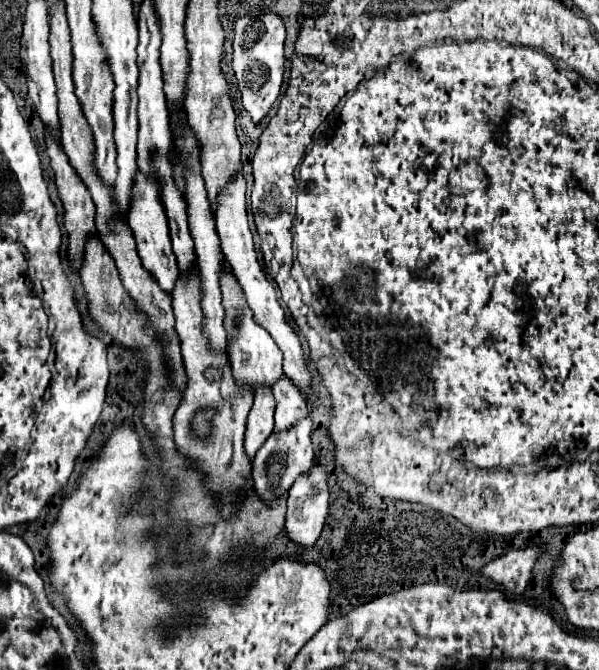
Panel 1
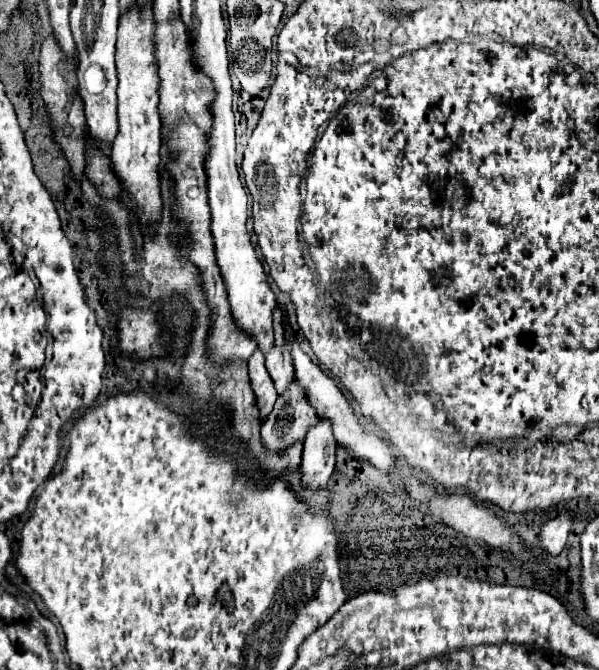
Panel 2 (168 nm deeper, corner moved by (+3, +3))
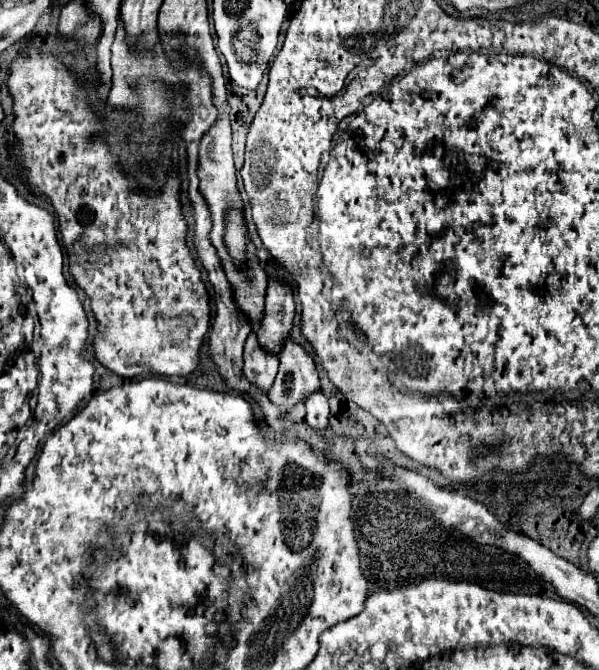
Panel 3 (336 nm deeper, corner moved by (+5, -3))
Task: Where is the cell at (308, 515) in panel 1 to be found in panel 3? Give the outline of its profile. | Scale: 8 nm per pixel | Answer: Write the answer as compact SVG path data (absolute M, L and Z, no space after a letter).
M316 390L316 394L308 396L306 422L318 434L324 434L324 430L328 428L328 400L326 400L326 396L320 390Z

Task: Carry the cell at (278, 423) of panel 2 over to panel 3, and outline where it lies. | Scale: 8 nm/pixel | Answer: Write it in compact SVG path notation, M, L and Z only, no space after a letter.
M288 334L280 350L280 368L276 382L268 392L270 400L288 412L296 402L304 402L318 388L320 380L312 354L302 344L298 344L292 334Z

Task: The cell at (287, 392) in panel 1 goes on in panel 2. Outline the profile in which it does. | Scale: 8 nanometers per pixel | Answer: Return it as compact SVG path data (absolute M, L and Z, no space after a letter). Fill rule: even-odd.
M272 348L266 354L266 368L274 380L276 392L282 394L290 386L290 380L294 380L294 366L292 366L292 358L290 358L290 350ZM276 352L278 352L278 356L276 356Z

